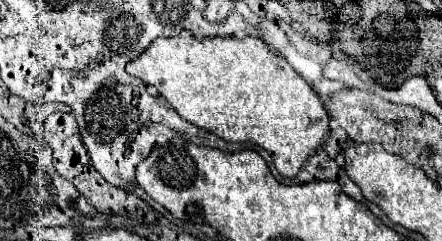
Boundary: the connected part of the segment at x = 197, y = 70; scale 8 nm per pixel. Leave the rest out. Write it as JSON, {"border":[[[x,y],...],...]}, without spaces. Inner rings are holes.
{"border":[[[189,30],[173,38],[155,38],[149,48],[129,62],[125,70],[155,86],[175,112],[213,132],[225,142],[253,142],[265,148],[277,172],[293,178],[301,164],[325,142],[329,116],[317,92],[259,38],[203,38],[195,40]]]}

